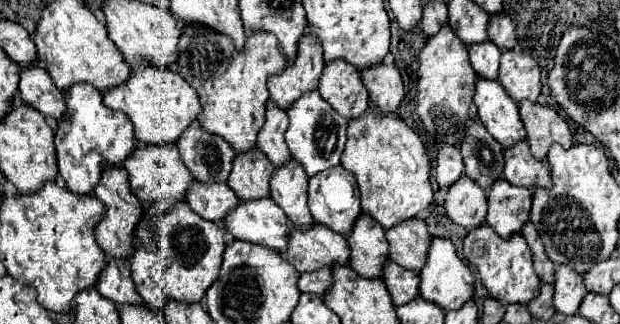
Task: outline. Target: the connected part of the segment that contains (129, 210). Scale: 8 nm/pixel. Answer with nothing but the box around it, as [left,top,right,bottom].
[95,167,143,259]

